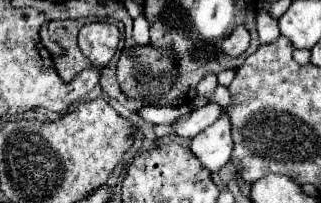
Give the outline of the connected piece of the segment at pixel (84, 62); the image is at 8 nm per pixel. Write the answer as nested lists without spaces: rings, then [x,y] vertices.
[[[87,17],[77,20],[57,20],[57,22],[51,22],[49,24],[49,30],[55,30],[59,26],[63,26],[67,30],[67,34],[63,38],[59,38],[59,44],[63,48],[63,54],[61,56],[55,56],[53,58],[53,64],[55,64],[55,70],[57,74],[69,82],[77,72],[81,72],[85,66],[89,66],[89,60],[81,54],[79,46],[77,46],[77,32],[79,28],[83,27],[83,24],[93,22],[96,18]]]

